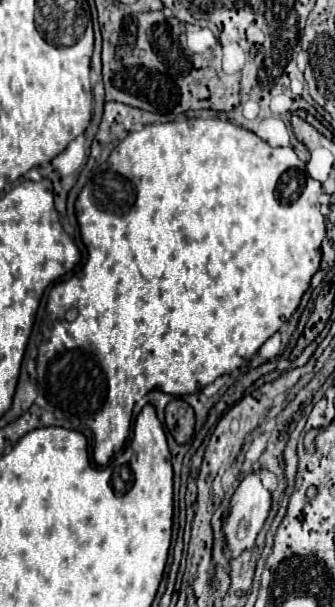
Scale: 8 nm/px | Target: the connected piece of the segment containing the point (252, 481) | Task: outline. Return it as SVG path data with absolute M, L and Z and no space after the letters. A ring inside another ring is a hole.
M259 473L247 475L233 493L227 515L223 515L223 537L231 557L239 557L245 549L251 549L255 545L255 537L267 519L269 507L271 507L271 493L261 485L261 475Z

